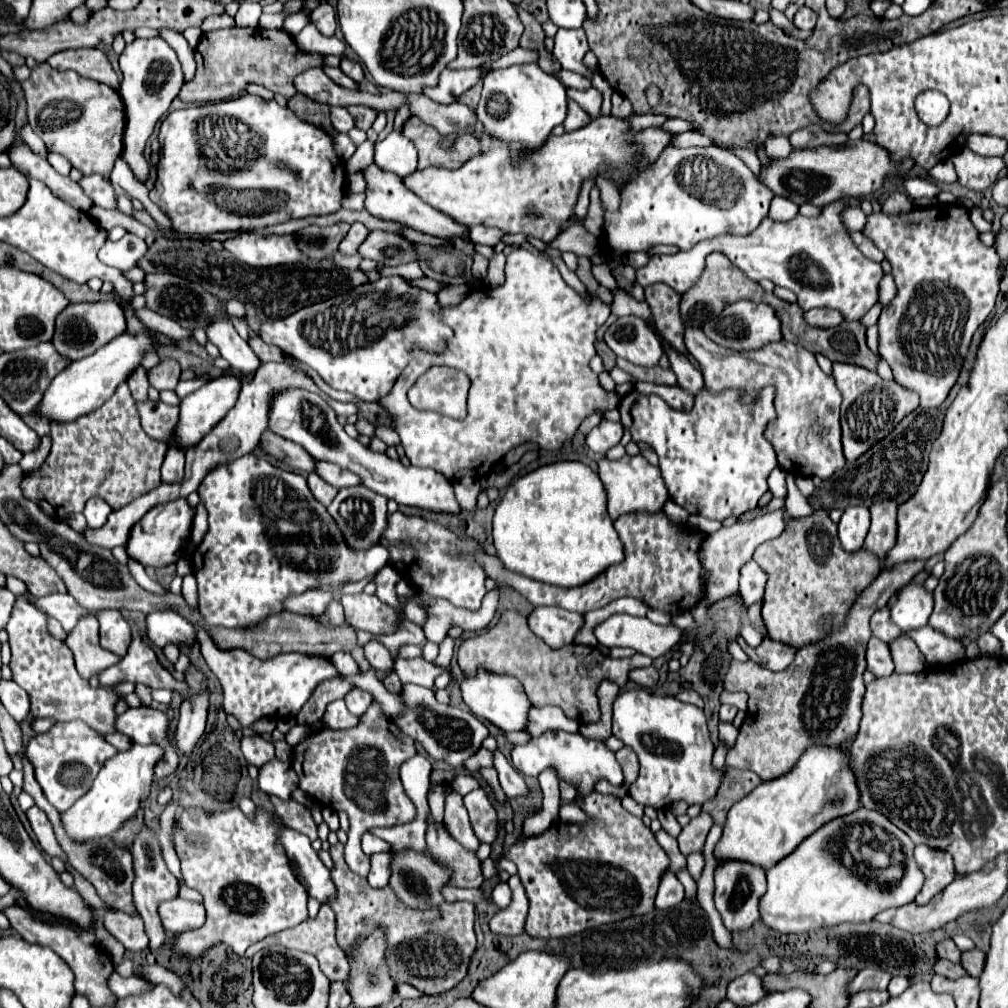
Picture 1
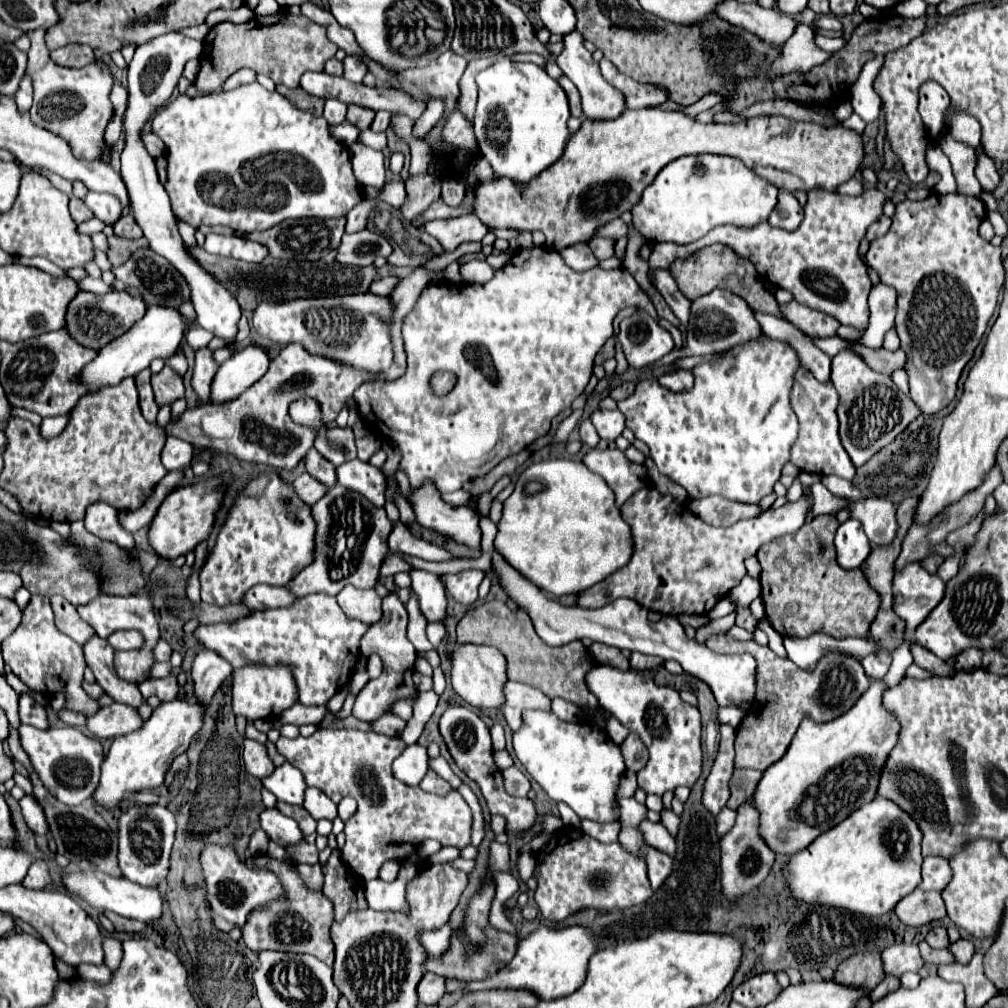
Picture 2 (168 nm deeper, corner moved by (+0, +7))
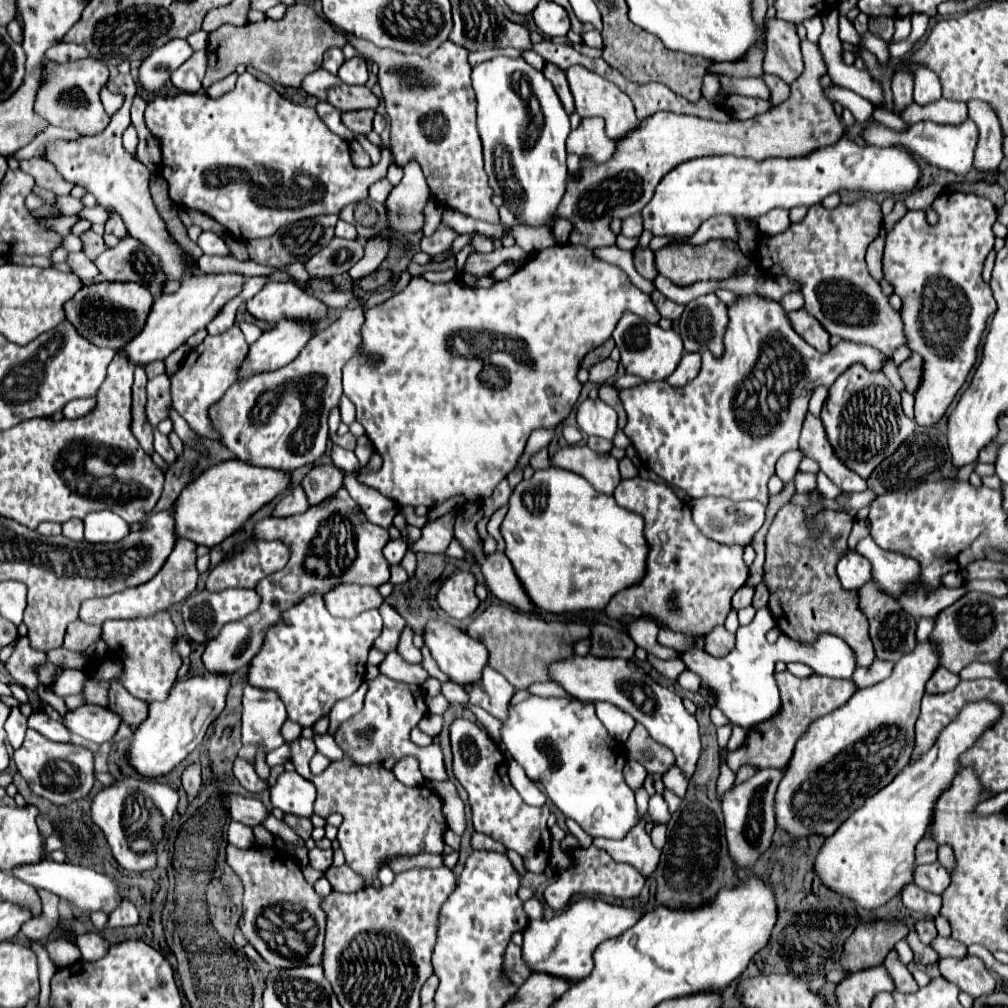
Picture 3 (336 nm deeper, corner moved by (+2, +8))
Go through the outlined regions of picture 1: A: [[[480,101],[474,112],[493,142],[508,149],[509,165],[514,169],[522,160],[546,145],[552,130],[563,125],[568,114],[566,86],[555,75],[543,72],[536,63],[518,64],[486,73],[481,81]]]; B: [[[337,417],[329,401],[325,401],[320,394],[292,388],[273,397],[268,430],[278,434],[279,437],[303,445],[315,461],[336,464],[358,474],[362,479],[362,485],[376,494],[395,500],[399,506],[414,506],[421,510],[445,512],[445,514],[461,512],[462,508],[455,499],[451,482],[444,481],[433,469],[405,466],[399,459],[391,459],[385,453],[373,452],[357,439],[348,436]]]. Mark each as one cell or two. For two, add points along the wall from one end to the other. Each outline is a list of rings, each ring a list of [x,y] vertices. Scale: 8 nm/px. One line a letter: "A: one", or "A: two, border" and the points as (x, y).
A: one
B: one

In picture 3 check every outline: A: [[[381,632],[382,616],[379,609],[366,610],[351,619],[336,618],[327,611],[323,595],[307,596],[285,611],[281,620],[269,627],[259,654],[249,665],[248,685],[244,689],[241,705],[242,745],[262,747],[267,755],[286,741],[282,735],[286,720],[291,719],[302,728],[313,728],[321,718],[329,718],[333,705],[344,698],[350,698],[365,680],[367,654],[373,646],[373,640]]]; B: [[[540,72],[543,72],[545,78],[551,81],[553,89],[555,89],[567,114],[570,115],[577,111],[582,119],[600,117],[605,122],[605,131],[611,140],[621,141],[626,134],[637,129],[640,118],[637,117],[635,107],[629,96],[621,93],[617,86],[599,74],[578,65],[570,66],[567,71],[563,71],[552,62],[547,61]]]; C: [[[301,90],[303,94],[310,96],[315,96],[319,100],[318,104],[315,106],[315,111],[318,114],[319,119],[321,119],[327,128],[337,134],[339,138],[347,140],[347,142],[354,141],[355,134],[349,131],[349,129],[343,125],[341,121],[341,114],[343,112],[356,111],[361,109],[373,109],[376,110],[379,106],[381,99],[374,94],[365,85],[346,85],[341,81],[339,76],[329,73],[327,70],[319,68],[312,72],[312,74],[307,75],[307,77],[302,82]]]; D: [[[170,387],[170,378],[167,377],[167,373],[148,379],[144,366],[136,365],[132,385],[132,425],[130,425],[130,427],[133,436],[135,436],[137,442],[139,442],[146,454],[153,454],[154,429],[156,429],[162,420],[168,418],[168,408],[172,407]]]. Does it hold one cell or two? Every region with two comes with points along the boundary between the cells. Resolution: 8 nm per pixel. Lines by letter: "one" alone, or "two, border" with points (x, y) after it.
A: two, border (248, 685), (276, 693), (285, 706), (288, 718)
B: two, border (566, 71), (565, 76), (576, 110)
C: two, border (319, 101), (328, 101), (341, 113)
D: two, border (148, 379), (145, 384), (144, 416), (154, 428)

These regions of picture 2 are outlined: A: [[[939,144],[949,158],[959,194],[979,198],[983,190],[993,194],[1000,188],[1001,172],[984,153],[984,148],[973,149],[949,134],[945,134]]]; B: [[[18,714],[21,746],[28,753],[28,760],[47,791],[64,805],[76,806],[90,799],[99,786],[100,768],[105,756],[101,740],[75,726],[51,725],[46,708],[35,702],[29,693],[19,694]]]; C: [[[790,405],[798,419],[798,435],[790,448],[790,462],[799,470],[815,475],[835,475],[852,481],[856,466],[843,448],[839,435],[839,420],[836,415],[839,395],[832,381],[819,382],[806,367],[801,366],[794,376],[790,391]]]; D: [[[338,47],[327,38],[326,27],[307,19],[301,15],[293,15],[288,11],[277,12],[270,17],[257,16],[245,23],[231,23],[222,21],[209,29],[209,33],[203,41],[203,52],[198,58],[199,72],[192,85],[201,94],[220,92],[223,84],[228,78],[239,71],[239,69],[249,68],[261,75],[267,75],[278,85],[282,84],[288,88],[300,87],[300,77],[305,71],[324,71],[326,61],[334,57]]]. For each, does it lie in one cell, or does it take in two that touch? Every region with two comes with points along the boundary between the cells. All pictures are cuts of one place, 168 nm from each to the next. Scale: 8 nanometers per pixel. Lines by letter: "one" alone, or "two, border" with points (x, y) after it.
A: two, border (976, 149), (974, 174), (984, 189)
B: two, border (20, 724), (31, 724), (43, 729), (51, 725)
C: one
D: one

